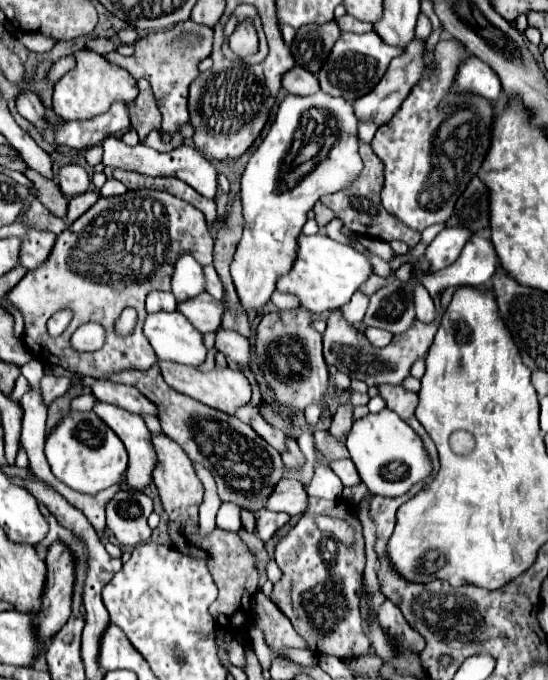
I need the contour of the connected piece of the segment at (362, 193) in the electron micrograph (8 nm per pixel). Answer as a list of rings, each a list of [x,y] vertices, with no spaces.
[[[360,142],[360,156],[364,160],[364,170],[360,172],[358,180],[348,190],[324,196],[320,202],[330,206],[338,214],[338,218],[344,222],[344,226],[356,234],[380,238],[386,242],[400,240],[400,242],[406,242],[410,248],[414,248],[420,242],[420,232],[416,232],[414,236],[414,230],[404,226],[404,222],[396,222],[396,218],[392,218],[392,214],[388,214],[380,202],[380,190],[384,186],[384,172],[382,172],[380,158],[372,154],[372,148],[368,144],[362,144],[362,142]]]

